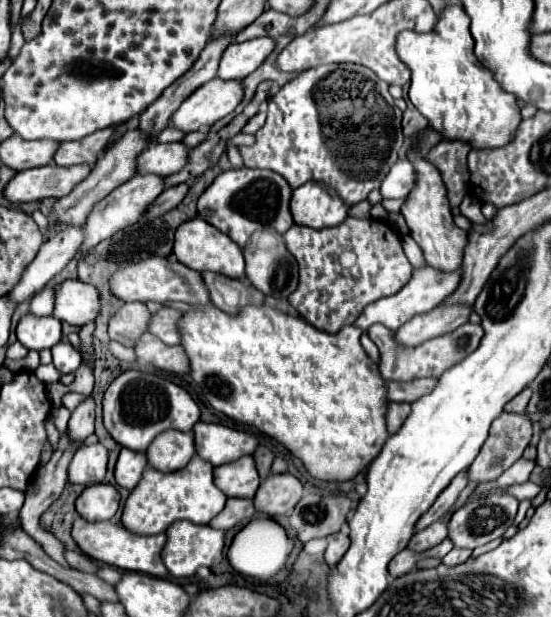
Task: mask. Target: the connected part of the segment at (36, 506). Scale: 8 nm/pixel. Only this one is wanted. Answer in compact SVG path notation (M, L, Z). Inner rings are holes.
M61 434L57 452L51 456L51 460L49 460L47 464L43 464L41 468L37 468L37 472L35 472L35 476L33 476L33 482L31 482L29 488L27 488L25 504L23 504L21 512L19 512L21 528L23 528L31 538L35 538L35 540L43 546L43 550L45 550L51 558L55 558L61 566L69 566L69 564L65 562L65 558L63 558L63 548L61 548L61 544L57 542L57 538L53 538L47 530L41 528L39 518L41 518L41 514L61 496L61 492L63 492L63 488L65 488L65 484L67 484L67 466L69 466L69 462L71 462L71 458L73 458L73 456L71 456L71 444L67 444L65 434Z

